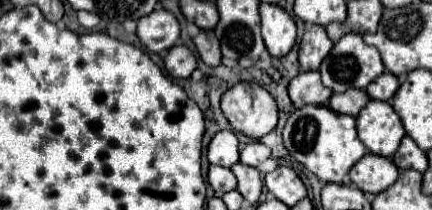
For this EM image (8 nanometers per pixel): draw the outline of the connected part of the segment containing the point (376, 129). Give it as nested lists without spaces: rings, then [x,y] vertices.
[[[369,101],[357,117],[357,133],[369,153],[391,157],[405,135],[401,119],[385,101]]]

